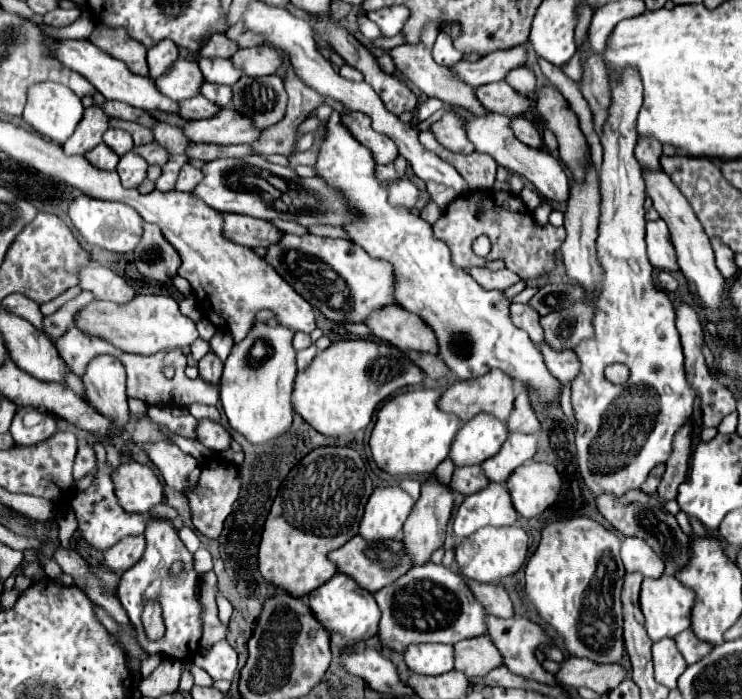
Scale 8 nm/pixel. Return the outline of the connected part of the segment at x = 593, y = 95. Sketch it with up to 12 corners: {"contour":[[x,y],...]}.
{"contour":[[601,54],[585,62],[581,92],[601,136],[611,84]]}

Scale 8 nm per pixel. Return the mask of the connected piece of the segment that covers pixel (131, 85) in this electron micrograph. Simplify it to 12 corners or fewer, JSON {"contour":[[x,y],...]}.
{"contour":[[57,40],[55,56],[107,100],[177,112],[153,78],[91,40]]}

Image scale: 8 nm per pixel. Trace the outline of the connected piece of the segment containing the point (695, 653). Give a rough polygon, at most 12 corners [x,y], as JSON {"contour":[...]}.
{"contour":[[693,630],[675,638],[687,664],[701,660],[713,650],[697,640]]}

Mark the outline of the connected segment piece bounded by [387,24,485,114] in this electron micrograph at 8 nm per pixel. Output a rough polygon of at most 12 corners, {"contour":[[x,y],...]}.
{"contour":[[427,24],[421,44],[387,54],[427,96],[485,112],[465,86],[431,58],[439,28]]}

